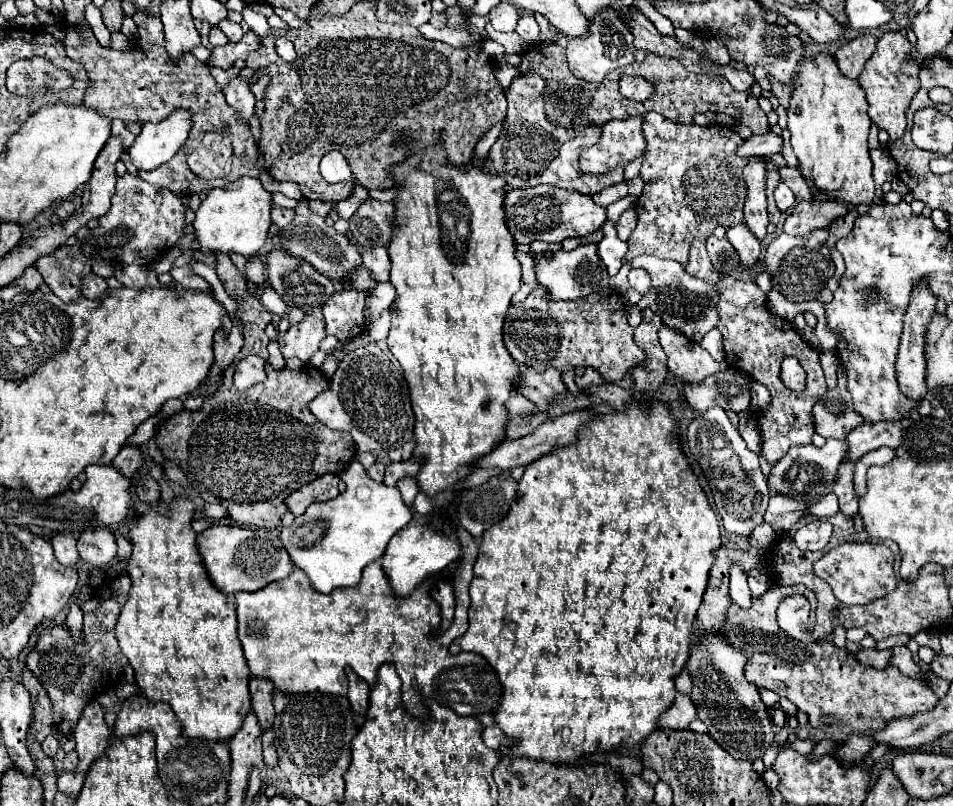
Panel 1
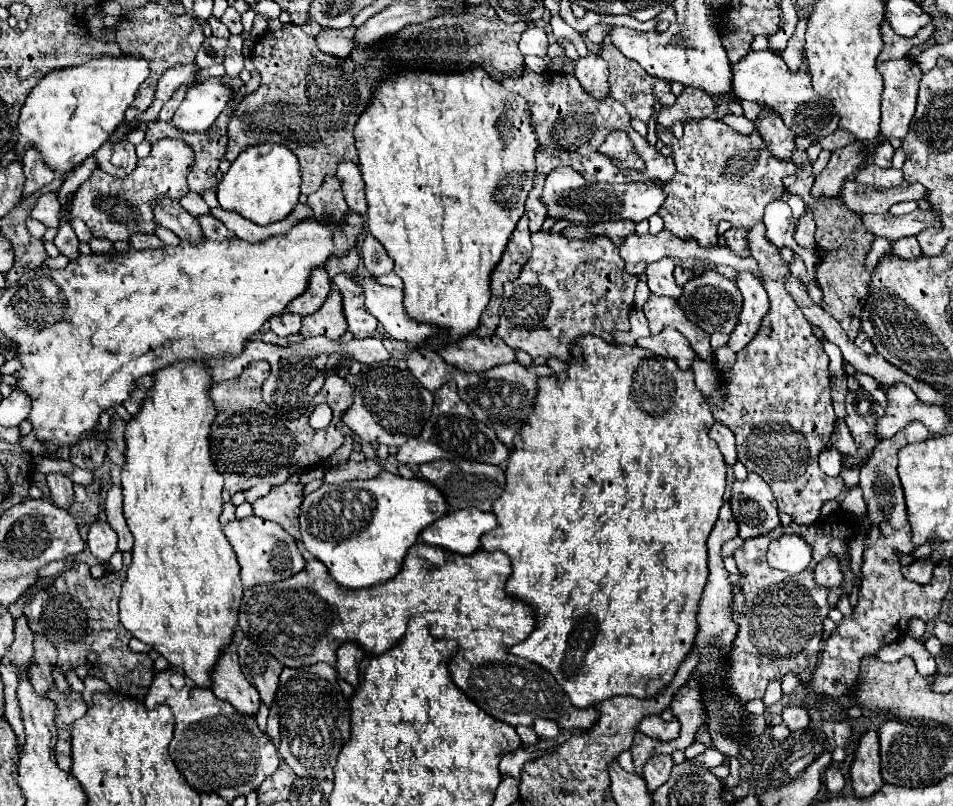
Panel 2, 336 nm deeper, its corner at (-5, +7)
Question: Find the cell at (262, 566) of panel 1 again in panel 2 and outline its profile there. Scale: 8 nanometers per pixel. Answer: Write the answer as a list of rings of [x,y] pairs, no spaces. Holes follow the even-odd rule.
[[[250,516],[244,520],[236,518],[224,526],[224,536],[228,538],[238,556],[244,588],[284,580],[298,574],[304,568],[304,558],[296,546],[296,540],[284,528],[280,528],[270,520],[258,516]]]

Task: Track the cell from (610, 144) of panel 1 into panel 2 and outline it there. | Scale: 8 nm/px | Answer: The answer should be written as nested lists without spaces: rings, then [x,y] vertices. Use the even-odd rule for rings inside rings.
[[[604,40],[604,50],[602,50],[602,58],[608,62],[610,66],[610,96],[618,102],[622,102],[626,106],[626,110],[630,112],[630,116],[640,118],[642,122],[648,122],[648,118],[652,116],[652,104],[656,100],[660,100],[662,104],[674,104],[676,96],[670,90],[670,83],[664,80],[656,80],[656,76],[648,76],[648,72],[644,72],[644,68],[640,68],[640,64],[636,62],[628,62],[626,56],[622,56],[612,44],[610,40]]]

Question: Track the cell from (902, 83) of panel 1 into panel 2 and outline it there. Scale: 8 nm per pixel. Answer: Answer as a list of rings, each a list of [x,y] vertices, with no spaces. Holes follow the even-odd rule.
[[[898,58],[878,64],[878,72],[884,78],[884,92],[882,92],[882,124],[880,124],[880,136],[882,138],[904,138],[908,134],[908,126],[912,122],[914,110],[916,110],[916,92],[922,78],[922,70],[918,68],[918,62],[912,58]]]

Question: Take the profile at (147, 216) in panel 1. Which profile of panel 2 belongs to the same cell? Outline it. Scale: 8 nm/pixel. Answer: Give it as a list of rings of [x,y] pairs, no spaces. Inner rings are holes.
[[[160,140],[152,146],[152,152],[146,158],[140,158],[136,168],[124,178],[114,178],[104,170],[96,168],[94,174],[76,190],[70,216],[80,216],[80,220],[86,222],[94,238],[128,242],[134,234],[152,236],[158,228],[154,218],[156,200],[160,196],[180,200],[184,194],[188,194],[186,174],[190,172],[192,164],[194,152],[192,148],[188,148],[188,144],[180,140]]]

